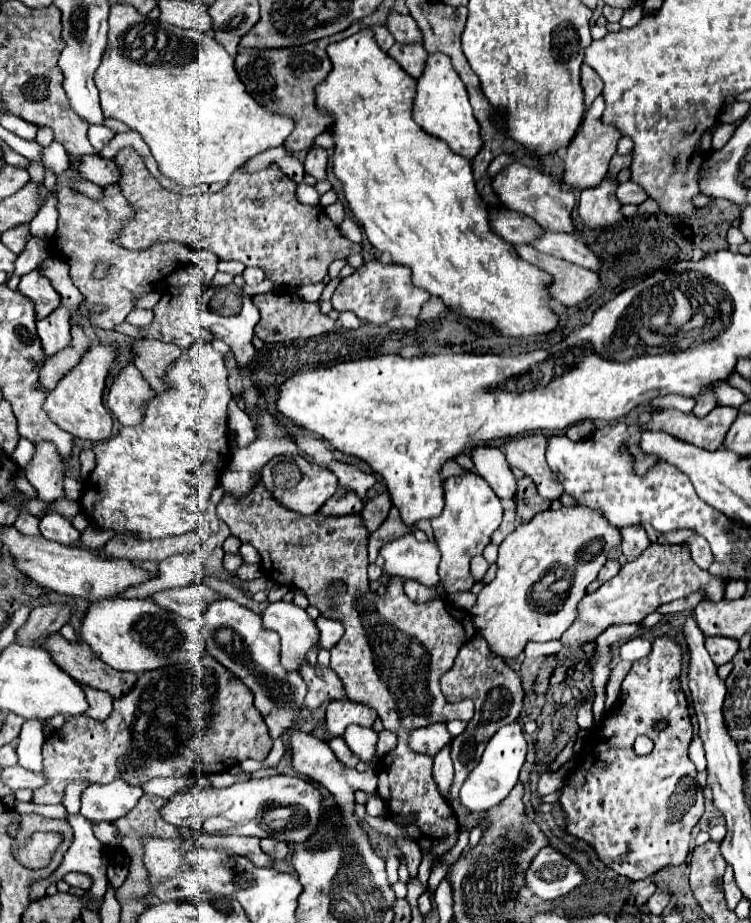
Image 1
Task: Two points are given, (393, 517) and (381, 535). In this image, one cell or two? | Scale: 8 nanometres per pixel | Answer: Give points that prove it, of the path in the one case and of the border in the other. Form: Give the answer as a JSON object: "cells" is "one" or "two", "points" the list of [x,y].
{"cells":"one","points":[[388,526]]}

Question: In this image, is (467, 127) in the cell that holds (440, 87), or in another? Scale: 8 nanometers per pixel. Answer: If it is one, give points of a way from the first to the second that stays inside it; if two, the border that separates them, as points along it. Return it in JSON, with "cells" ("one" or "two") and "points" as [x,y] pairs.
{"cells":"one","points":[[451,111]]}

